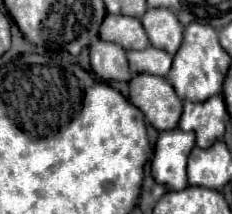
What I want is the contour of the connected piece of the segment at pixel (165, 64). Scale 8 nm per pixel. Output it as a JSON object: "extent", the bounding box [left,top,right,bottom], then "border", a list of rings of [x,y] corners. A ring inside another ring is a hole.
{"extent":[126,47,172,77],"border":[[[146,47],[142,51],[128,51],[126,55],[132,73],[154,73],[164,77],[172,65],[172,55],[156,47]]]}

